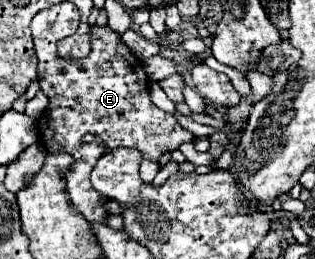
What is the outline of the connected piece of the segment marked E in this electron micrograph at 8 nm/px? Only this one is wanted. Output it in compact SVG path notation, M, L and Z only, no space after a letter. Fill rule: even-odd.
M91 25L89 29L91 29L91 53L85 59L63 59L57 55L57 49L47 49L47 47L35 49L39 59L39 65L37 65L39 85L41 85L41 91L49 97L49 107L39 117L39 139L51 151L67 151L73 155L75 159L73 167L71 171L67 171L67 193L75 209L79 209L89 223L103 223L107 215L103 207L105 199L99 197L99 193L95 193L89 181L91 169L95 167L97 159L103 155L103 147L99 147L99 143L105 143L111 149L135 147L143 153L145 159L159 159L165 151L175 151L181 143L193 141L195 135L183 129L175 115L157 109L151 103L151 97L147 93L147 75L143 71L143 63L125 45L125 41L109 25L103 25L103 27ZM85 133L97 135L99 143L83 143L81 139Z

